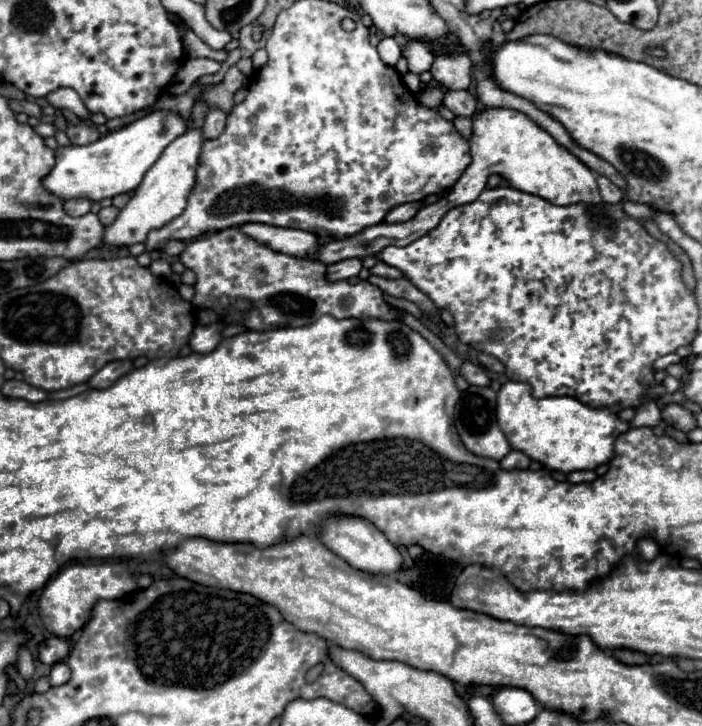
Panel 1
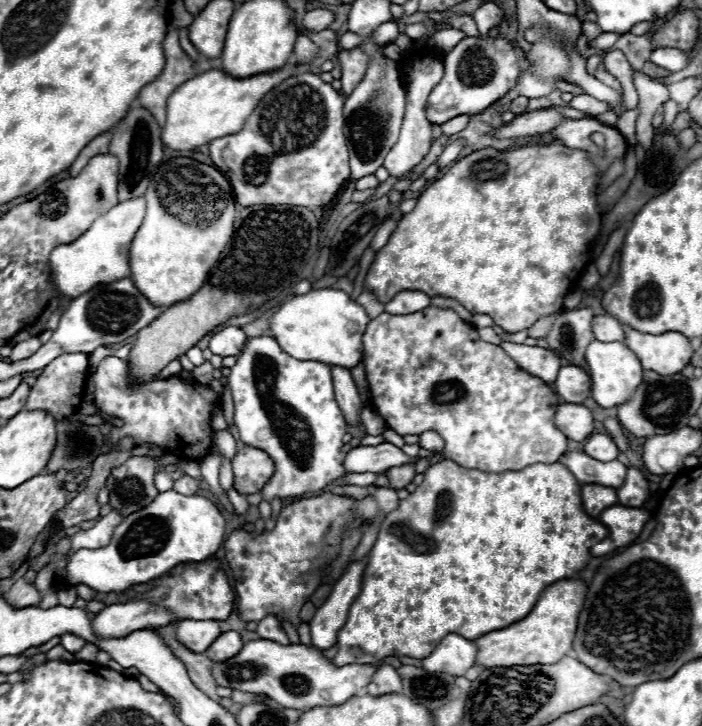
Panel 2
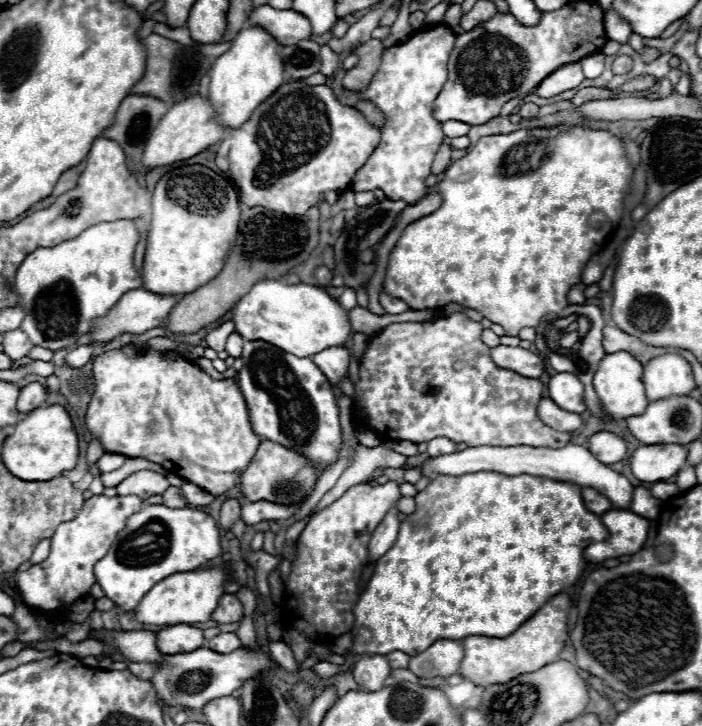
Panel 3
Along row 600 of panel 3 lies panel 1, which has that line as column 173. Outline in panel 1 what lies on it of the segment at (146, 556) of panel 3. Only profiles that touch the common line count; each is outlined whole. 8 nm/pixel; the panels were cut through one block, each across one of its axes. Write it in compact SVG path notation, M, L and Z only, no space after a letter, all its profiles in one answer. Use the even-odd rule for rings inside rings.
M152 112L120 130L104 134L92 144L58 146L54 150L54 168L42 180L42 186L60 200L88 198L98 202L104 198L114 198L118 194L132 192L140 186L144 174L152 168L162 150L180 134L184 134L186 128L186 120L180 118L176 112Z

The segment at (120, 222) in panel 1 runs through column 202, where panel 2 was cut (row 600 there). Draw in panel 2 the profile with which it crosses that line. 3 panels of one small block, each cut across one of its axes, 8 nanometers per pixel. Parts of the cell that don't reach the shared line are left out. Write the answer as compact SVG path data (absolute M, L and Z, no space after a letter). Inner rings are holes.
M144 600L128 602L128 604L112 604L106 606L92 618L92 630L100 638L124 638L134 630L142 630L148 626L168 626L174 618L170 612L156 608Z

